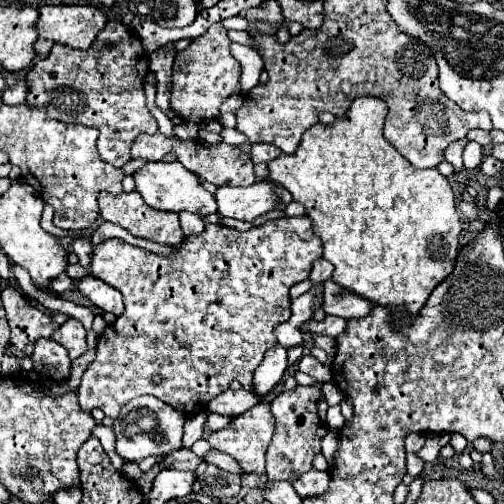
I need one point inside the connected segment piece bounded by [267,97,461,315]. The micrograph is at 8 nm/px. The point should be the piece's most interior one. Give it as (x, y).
(391, 230)

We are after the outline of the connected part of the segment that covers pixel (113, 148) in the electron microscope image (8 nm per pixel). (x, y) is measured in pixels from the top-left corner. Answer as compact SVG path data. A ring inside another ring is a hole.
M109 21L87 51L75 51L55 45L47 59L35 63L27 75L29 107L47 107L53 119L63 123L81 123L101 131L97 151L103 161L123 167L131 161L131 143L141 133L157 133L157 121L145 105L145 79L149 73L149 55L135 31L123 23Z

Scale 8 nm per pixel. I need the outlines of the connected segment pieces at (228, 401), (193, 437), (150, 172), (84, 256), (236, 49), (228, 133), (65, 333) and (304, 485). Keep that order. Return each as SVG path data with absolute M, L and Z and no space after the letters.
M242 388L239 390L228 389L212 399L205 410L233 418L249 410L259 401L260 398L250 391Z
M199 411L197 415L187 417L187 421L185 421L185 435L183 435L183 445L185 445L185 447L191 447L197 439L201 439L205 417L207 417L207 415L205 415L203 411Z
M173 161L173 163L147 163L143 169L139 169L135 175L135 183L137 183L137 191L141 193L141 197L145 199L145 203L153 209L163 209L163 211L189 211L189 213L197 213L201 217L217 213L217 203L215 197L205 191L205 187L201 185L201 181L187 171L181 163Z
M75 238L71 244L72 252L75 253L79 259L79 264L84 267L87 274L91 274L90 253L91 253L91 240L87 238Z
M233 43L230 51L231 55L239 61L239 65L243 67L241 87L243 87L243 93L247 93L247 91L251 91L251 87L255 87L259 83L259 75L263 71L263 59L255 49L251 49L247 45Z
M223 127L219 135L221 135L221 141L227 143L227 145L243 145L243 143L247 141L245 135L239 135L239 131L235 131L235 129L227 129L227 127Z
M69 319L67 323L63 323L51 337L67 349L71 359L77 359L79 355L83 355L87 351L85 327L77 319Z
M311 469L309 473L303 473L299 475L295 481L293 481L293 487L295 491L301 495L301 497L315 497L315 495L323 495L323 491L327 491L329 487L329 475L323 471L317 471L317 469Z

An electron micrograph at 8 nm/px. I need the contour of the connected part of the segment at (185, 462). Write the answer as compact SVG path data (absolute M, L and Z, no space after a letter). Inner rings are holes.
M183 447L183 449L179 449L179 451L169 453L169 455L161 461L161 465L171 467L171 469L181 469L181 471L195 471L201 461L203 461L203 459L197 457L191 449L185 449L185 447Z

